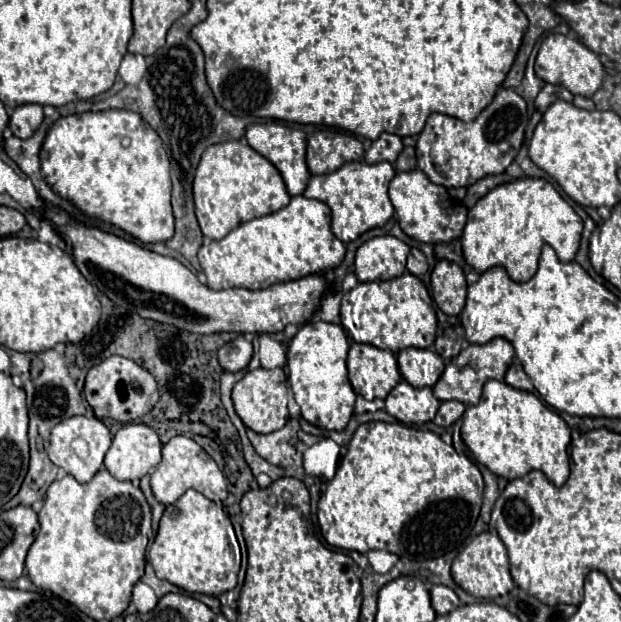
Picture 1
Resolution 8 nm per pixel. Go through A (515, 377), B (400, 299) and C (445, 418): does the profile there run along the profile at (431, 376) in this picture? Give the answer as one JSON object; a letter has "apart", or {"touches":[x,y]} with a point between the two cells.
{"A":"apart","B":{"touches":[414,347]},"C":"apart"}

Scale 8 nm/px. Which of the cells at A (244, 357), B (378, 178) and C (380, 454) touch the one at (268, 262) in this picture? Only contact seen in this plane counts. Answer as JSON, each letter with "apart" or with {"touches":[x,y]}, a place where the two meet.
{"A":"apart","B":{"touches":[330,216]},"C":"apart"}

